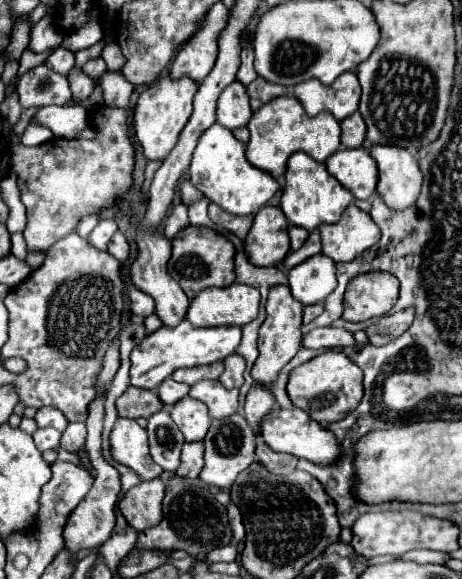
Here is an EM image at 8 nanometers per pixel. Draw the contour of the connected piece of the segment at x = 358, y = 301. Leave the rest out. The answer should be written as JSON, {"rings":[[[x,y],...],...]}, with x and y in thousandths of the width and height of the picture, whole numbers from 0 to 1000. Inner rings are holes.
{"rings":[[[840,470],[771,477],[745,511],[745,553],[792,556],[835,546],[861,518],[861,484]]]}

